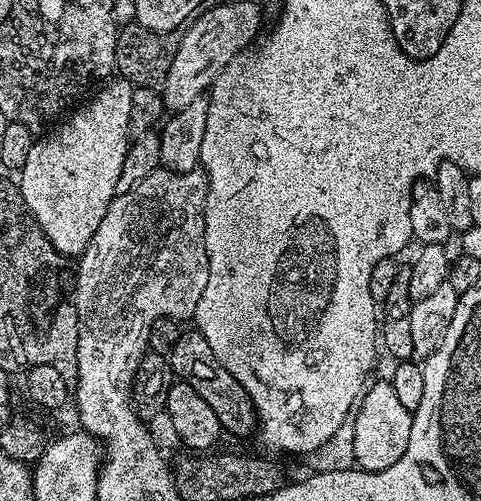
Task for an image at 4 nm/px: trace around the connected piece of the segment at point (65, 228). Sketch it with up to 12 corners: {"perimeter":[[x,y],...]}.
{"perimeter":[[131,83],[31,143],[17,189],[59,254],[115,199]]}

